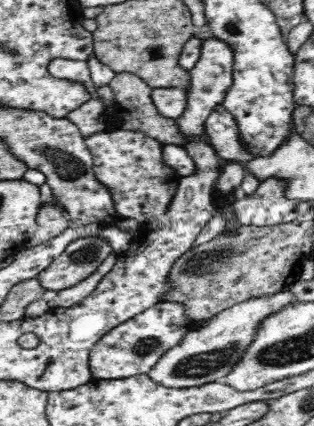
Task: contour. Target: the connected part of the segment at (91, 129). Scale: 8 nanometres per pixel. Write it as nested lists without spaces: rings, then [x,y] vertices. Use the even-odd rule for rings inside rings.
[[[108,84],[95,86],[94,89],[98,97],[88,100],[79,108],[72,110],[67,116],[73,124],[80,128],[81,136],[84,139],[96,132],[106,130],[105,114],[107,113],[107,107],[103,101],[113,98],[113,91]]]

